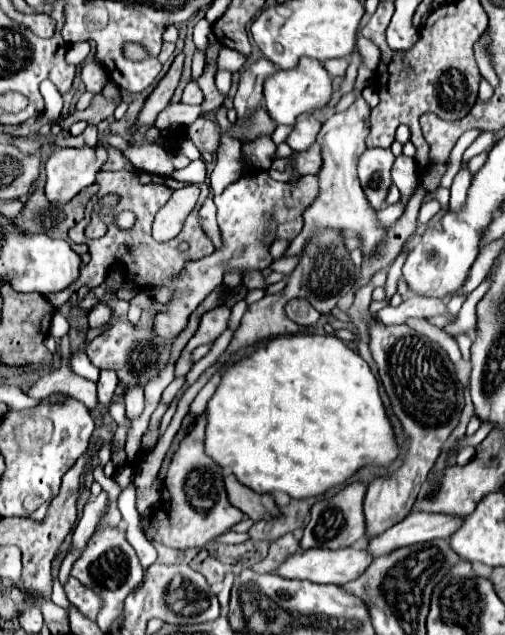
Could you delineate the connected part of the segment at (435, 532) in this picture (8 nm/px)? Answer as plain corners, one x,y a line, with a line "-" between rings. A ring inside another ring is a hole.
411,512
405,520
389,528
377,538
369,540
367,552
377,558
389,554
389,550
397,550
401,546
427,542
435,538
449,538
463,524
461,516
455,514
427,514
427,512

